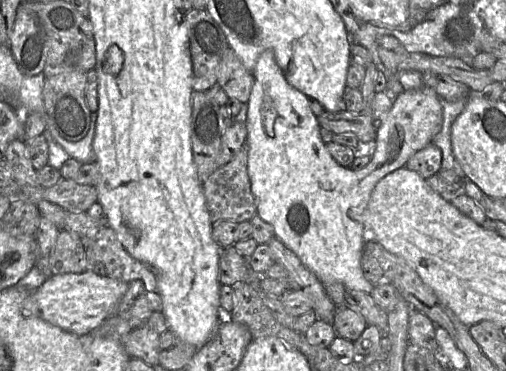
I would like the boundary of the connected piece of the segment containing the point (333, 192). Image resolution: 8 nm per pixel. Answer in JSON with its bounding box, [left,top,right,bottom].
[247,49,443,293]

